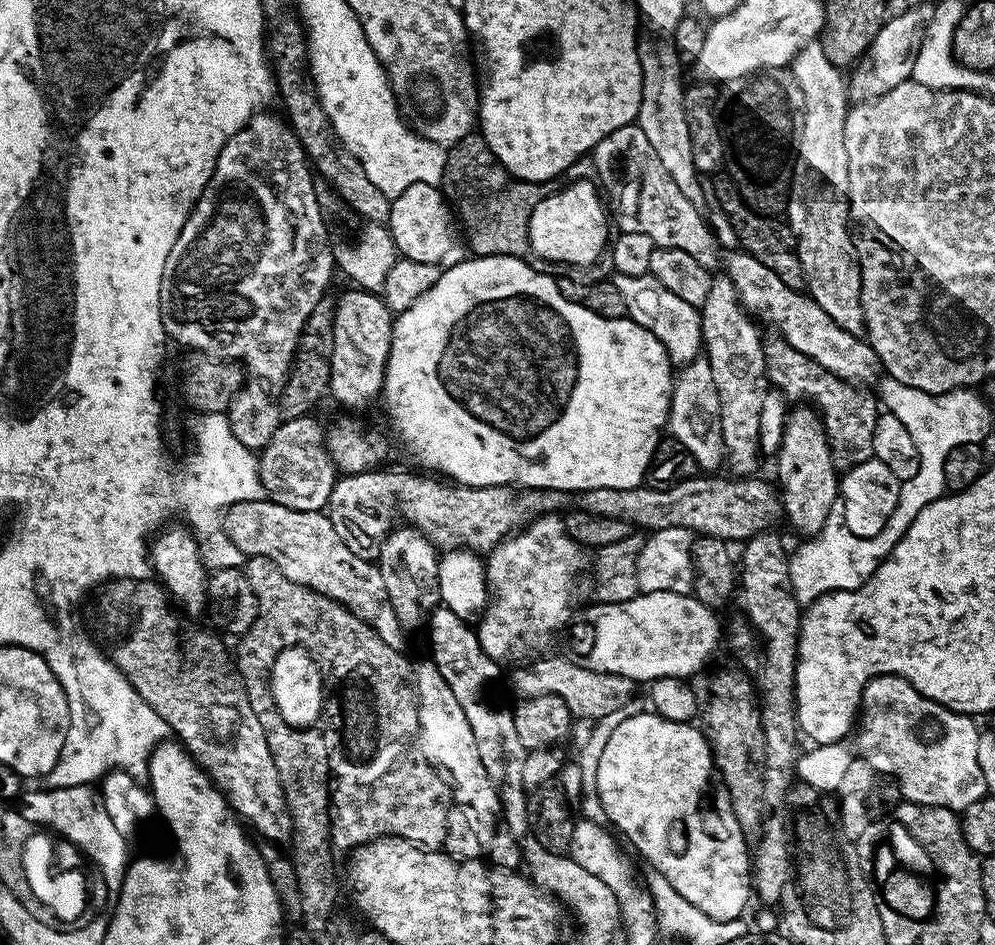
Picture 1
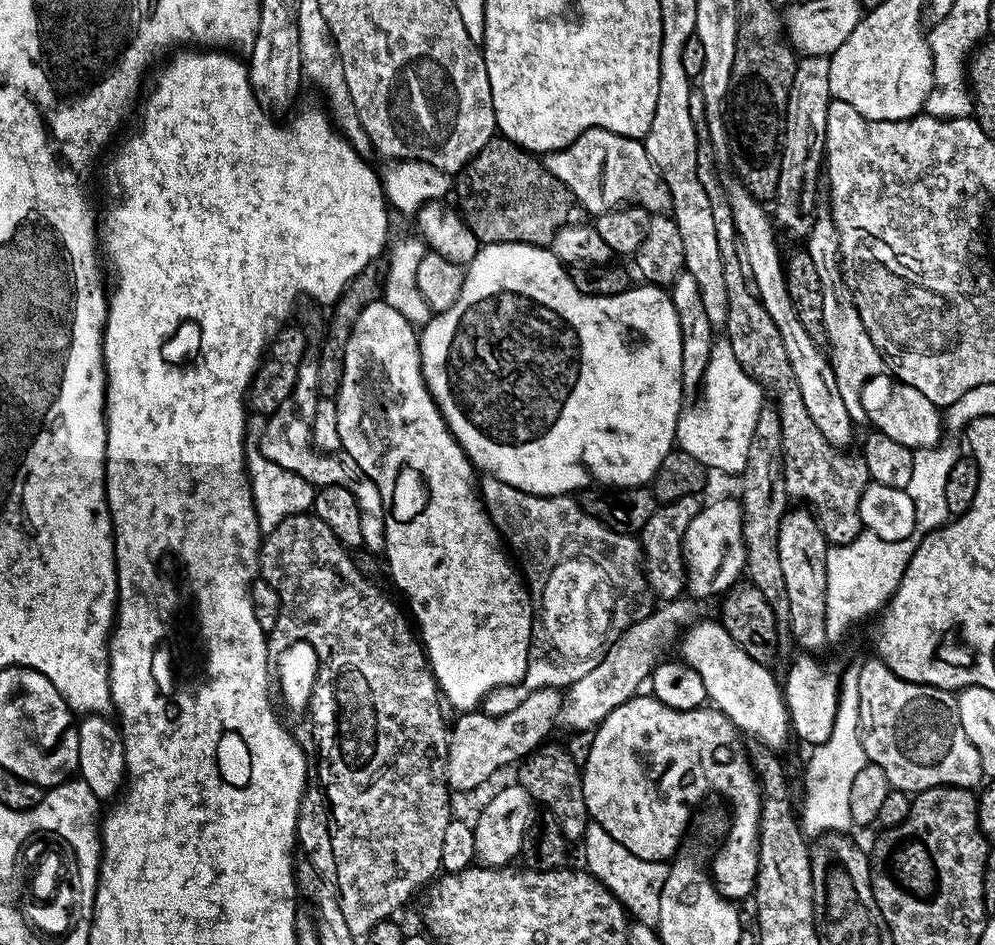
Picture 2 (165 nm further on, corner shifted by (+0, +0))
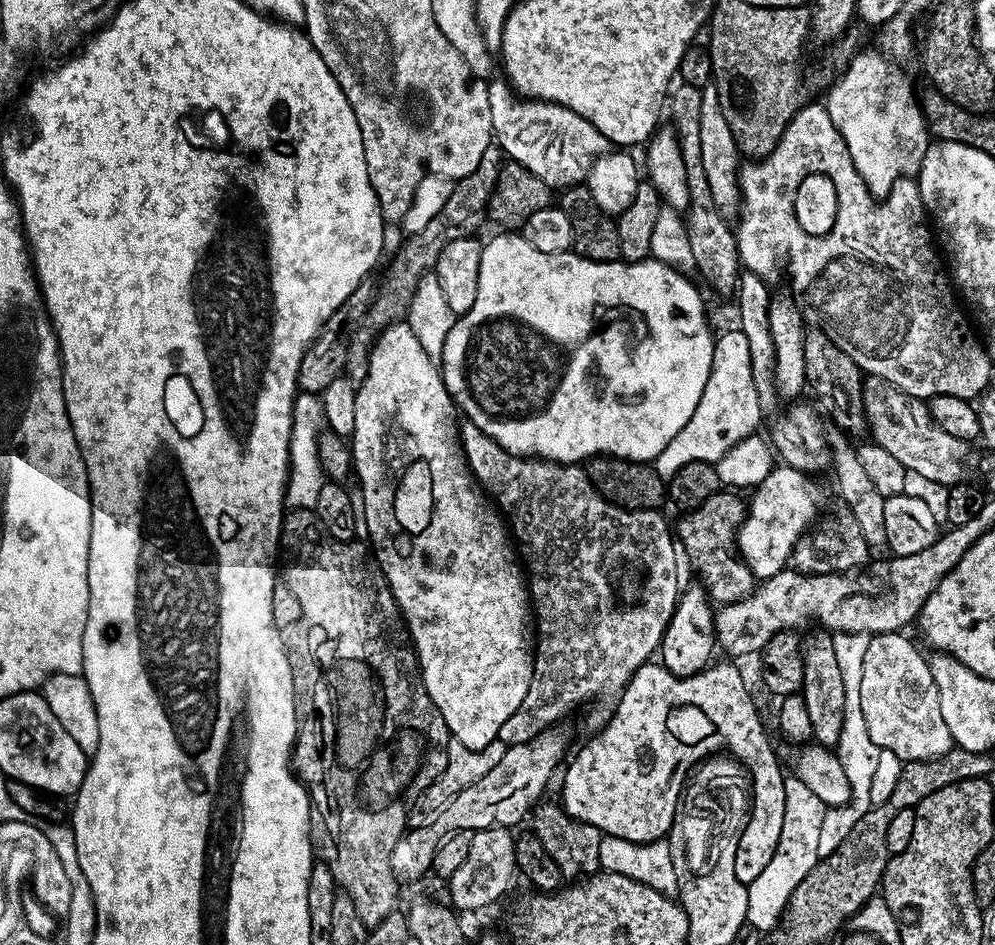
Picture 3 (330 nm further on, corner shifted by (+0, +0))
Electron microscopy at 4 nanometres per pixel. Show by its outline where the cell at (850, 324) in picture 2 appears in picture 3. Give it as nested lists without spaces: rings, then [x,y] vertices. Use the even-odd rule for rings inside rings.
[[[868,376],[864,381],[864,417],[868,419],[871,439],[882,450],[887,450],[902,462],[902,466],[913,477],[920,476],[921,481],[938,482],[941,486],[951,486],[961,483],[964,476],[964,459],[968,456],[968,448],[959,436],[946,434],[932,420],[927,403],[915,398],[910,399],[905,392],[899,392],[894,385],[877,376]]]

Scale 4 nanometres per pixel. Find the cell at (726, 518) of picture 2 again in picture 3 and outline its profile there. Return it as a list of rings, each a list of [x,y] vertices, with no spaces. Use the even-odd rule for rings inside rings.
[[[776,466],[751,493],[752,501],[750,499],[747,501],[746,515],[740,523],[740,531],[736,534],[736,544],[740,548],[741,558],[744,559],[757,581],[766,581],[774,574],[785,571],[792,559],[792,552],[796,550],[796,544],[808,532],[806,530],[816,516],[816,488],[808,480],[811,479],[805,473],[787,466]]]

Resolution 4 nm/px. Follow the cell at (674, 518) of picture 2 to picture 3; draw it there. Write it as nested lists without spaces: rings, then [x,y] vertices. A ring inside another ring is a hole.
[[[735,491],[732,492],[715,492],[710,498],[706,498],[706,502],[702,502],[702,506],[685,511],[681,515],[684,517],[681,518],[680,525],[676,524],[674,528],[683,555],[688,555],[689,562],[704,579],[702,587],[708,593],[709,601],[720,606],[751,596],[754,587],[753,574],[741,558],[740,548],[736,544],[736,534],[746,515],[746,504],[743,499],[740,501],[735,496]]]

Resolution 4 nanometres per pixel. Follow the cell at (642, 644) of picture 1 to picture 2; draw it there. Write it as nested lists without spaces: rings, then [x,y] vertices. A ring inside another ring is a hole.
[[[715,619],[702,620],[693,623],[683,633],[678,644],[681,652],[679,655],[685,664],[698,670],[702,683],[706,686],[708,700],[718,711],[728,715],[735,728],[747,737],[753,736],[753,741],[762,743],[767,748],[780,750],[784,744],[784,728],[786,732],[789,727],[788,708],[784,705],[781,683],[772,677],[773,669],[750,658],[742,646],[738,646],[734,638],[730,638],[723,623]]]

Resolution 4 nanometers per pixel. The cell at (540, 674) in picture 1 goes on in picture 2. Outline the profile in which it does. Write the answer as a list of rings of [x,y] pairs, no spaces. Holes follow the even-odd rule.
[[[547,687],[536,689],[520,706],[500,717],[488,717],[481,710],[459,713],[455,717],[456,725],[451,725],[448,741],[448,787],[456,794],[472,792],[499,768],[531,756],[547,741],[544,739],[551,734],[552,727],[557,727],[563,704],[564,696],[557,689]]]

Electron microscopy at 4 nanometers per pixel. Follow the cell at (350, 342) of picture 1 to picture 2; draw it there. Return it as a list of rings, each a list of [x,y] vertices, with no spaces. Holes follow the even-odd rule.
[[[383,298],[375,300],[362,314],[358,314],[358,322],[354,322],[354,330],[350,330],[350,338],[346,342],[346,354],[344,355],[344,373],[342,374],[342,386],[334,397],[338,410],[338,438],[340,447],[362,470],[366,470],[368,477],[378,486],[378,494],[382,494],[382,506],[386,513],[384,518],[384,550],[383,555],[388,556],[388,572],[396,583],[396,588],[408,599],[407,607],[410,609],[411,619],[418,629],[419,639],[428,658],[430,675],[435,678],[436,686],[440,689],[443,699],[448,700],[456,707],[457,713],[471,712],[479,709],[484,697],[500,686],[517,684],[525,679],[527,666],[530,661],[532,640],[534,644],[534,609],[532,606],[532,593],[528,591],[527,583],[518,571],[513,557],[504,553],[505,541],[500,531],[492,524],[488,517],[488,511],[484,508],[484,501],[478,491],[478,476],[474,471],[474,465],[468,459],[468,455],[462,450],[462,446],[452,436],[448,429],[448,423],[444,421],[444,415],[438,410],[434,398],[424,381],[424,375],[420,369],[420,341],[417,329],[394,306],[390,306]]]

